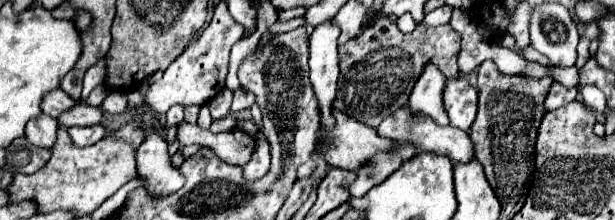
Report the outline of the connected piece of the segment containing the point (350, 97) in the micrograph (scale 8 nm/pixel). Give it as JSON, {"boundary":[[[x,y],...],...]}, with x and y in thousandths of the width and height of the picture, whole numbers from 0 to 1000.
{"boundary":[[[631,77],[611,95],[611,114],[553,214],[553,359],[543,486],[592,568],[615,577],[624,532],[660,477],[663,432],[696,277],[709,286],[725,350],[745,341],[741,268],[748,186],[751,159],[732,114],[693,132],[680,105],[670,150],[654,150]]]}

